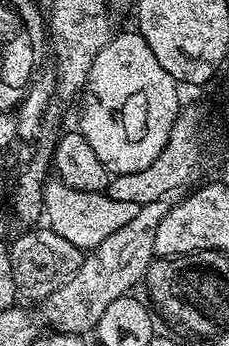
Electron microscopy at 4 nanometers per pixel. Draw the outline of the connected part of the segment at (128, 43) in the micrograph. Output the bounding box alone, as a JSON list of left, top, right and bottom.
[76,33,179,175]

